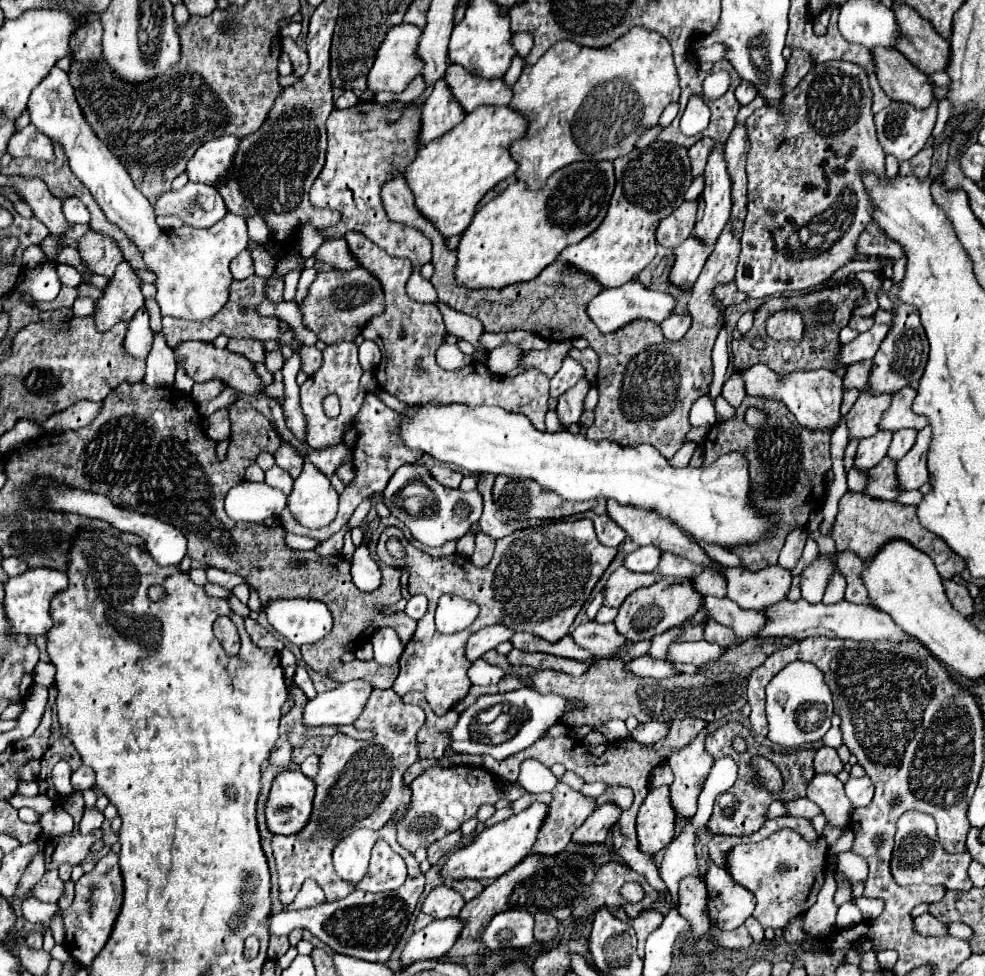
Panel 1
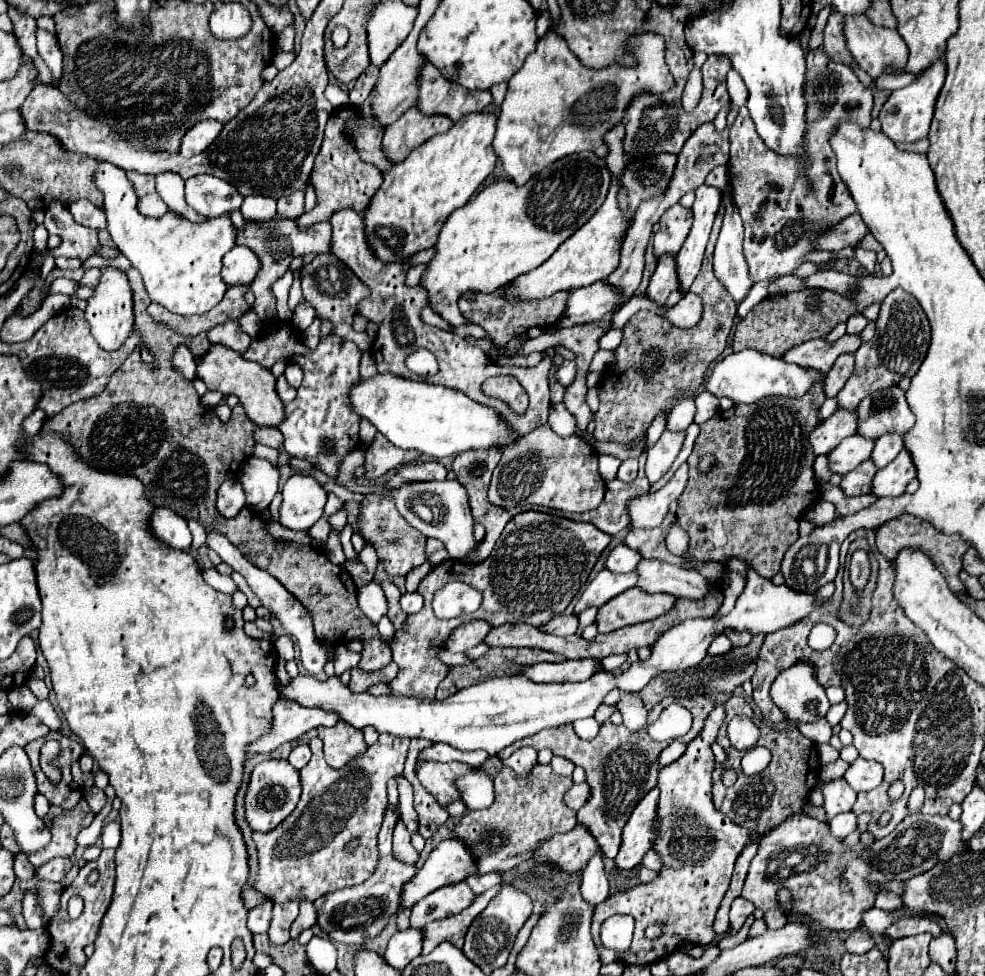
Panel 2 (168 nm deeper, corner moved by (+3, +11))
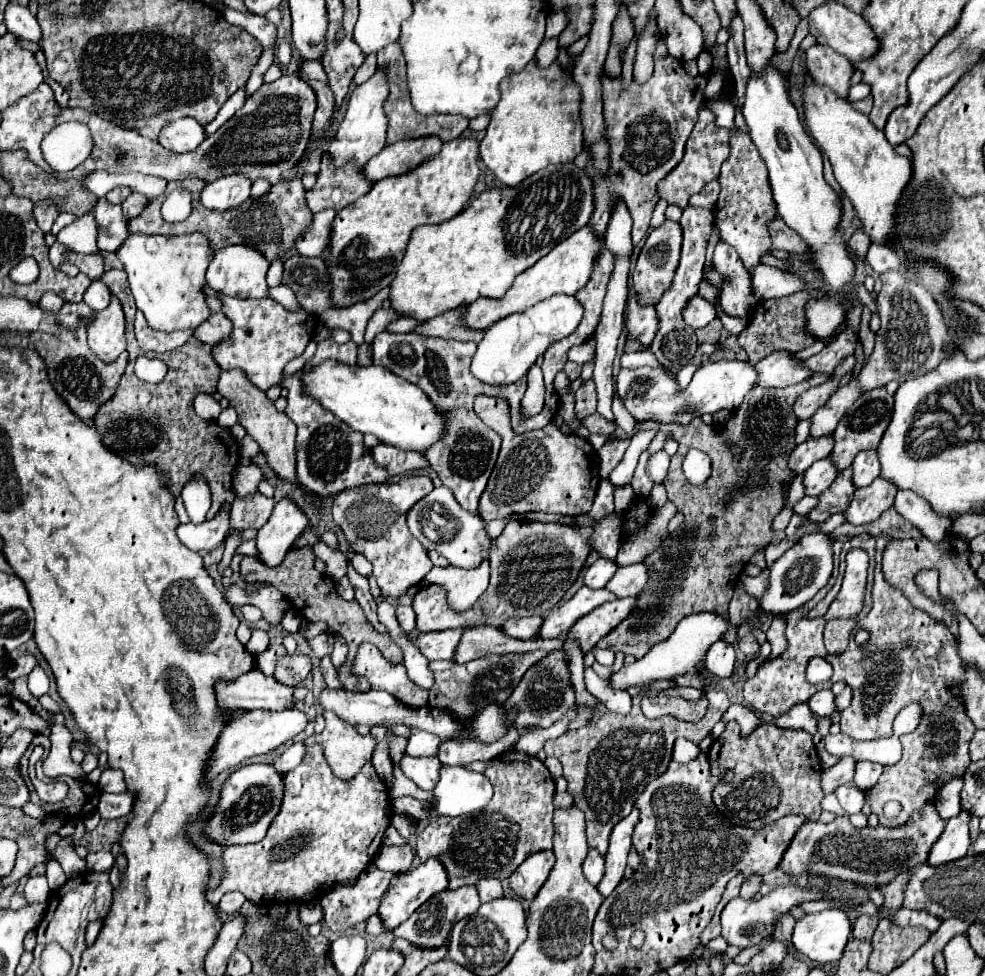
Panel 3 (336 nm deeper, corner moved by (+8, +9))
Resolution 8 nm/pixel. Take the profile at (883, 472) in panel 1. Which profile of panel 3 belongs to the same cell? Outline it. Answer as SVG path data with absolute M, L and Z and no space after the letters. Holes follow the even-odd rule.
M852 468L838 474L838 478L832 482L828 490L820 494L820 502L814 510L808 512L808 516L816 522L824 522L834 512L844 512L848 508L848 502L852 500L856 486L852 486Z

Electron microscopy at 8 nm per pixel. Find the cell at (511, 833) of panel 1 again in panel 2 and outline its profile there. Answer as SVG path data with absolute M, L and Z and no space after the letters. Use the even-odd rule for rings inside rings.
M443 840L405 884L401 892L401 908L413 908L423 896L449 884L463 882L469 874L477 874L469 850L459 840Z

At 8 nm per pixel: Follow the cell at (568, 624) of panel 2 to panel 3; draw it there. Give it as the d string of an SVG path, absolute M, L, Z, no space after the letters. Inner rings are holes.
M538 616L530 618L510 618L504 622L504 630L520 640L536 640L536 630L540 630L540 622L544 622Z

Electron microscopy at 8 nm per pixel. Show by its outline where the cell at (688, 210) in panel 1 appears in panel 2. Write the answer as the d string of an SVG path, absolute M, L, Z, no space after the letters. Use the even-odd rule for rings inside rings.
M675 204L673 208L669 208L669 212L665 212L665 216L661 216L659 224L659 232L653 236L653 254L655 258L661 258L663 254L671 254L675 256L687 234L689 234L689 228L691 228L691 212L689 208L683 208L681 204Z

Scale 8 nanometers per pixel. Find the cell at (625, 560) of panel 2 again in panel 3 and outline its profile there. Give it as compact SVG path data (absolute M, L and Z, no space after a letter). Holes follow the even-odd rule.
M598 558L588 570L586 570L586 576L584 576L584 584L588 584L590 588L604 588L608 578L612 578L612 574L618 570L616 562L614 560L608 560L608 558Z

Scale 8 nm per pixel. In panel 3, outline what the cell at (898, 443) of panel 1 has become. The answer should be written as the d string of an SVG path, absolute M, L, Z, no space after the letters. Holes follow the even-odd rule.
M876 450L860 452L860 454L854 458L852 468L854 468L852 482L854 482L856 488L862 488L862 486L872 484L872 480L880 476L880 460L876 458Z

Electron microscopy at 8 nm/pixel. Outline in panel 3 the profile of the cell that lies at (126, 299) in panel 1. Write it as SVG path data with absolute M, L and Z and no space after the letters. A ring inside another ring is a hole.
M112 294L110 304L100 310L92 312L92 326L88 326L88 346L90 350L104 362L116 360L124 350L126 350L126 336L124 336L124 312L120 306L120 300Z

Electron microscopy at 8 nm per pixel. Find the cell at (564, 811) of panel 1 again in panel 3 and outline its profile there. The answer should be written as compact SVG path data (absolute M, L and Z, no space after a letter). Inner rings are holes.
M508 752L492 760L484 770L494 786L490 804L470 816L440 816L432 818L422 830L416 844L416 854L422 862L438 856L448 872L448 888L474 884L480 878L508 878L530 854L552 848L554 826L554 780L548 768L534 756L522 752Z

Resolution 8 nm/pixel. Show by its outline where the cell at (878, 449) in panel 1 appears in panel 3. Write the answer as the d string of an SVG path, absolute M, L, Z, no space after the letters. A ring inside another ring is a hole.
M822 458L820 462L812 464L812 468L808 468L806 476L804 476L804 486L806 486L806 494L818 496L822 494L840 474L840 470L836 470L836 466L832 466L832 458Z

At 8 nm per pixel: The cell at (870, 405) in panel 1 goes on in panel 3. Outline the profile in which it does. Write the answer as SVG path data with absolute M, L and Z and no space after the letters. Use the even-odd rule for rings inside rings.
M832 434L824 438L808 438L806 442L798 444L790 454L790 468L800 474L808 470L816 460L826 458L832 452Z

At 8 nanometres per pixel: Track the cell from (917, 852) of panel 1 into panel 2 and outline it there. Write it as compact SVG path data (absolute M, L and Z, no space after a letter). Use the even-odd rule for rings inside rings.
M915 812L897 824L889 836L873 840L871 846L859 842L847 848L843 840L831 834L827 822L797 814L761 838L741 896L765 912L779 908L777 890L787 888L793 894L793 910L787 916L807 914L813 916L821 930L851 932L861 924L861 914L873 908L883 884L927 872L937 862L945 862L965 850L967 844L961 844L961 824L949 816L921 816ZM841 878L847 882L849 892L841 892Z

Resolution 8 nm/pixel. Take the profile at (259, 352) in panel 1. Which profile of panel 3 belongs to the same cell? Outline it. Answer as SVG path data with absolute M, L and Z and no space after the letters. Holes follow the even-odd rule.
M222 312L218 314L210 314L206 322L202 322L196 330L194 336L210 346L216 346L216 342L222 342L224 338L228 338L228 334L232 334L232 320L228 320Z

